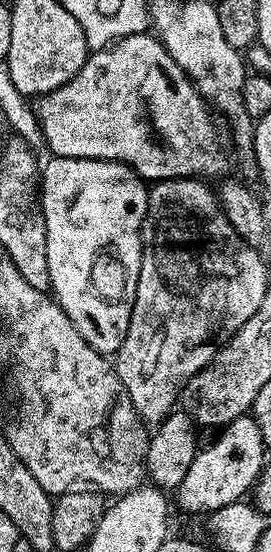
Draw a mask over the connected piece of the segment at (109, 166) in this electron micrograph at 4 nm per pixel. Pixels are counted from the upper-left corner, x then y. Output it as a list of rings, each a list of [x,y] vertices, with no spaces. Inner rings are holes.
[[[52,156],[50,160],[51,162],[48,165],[44,164],[41,169],[41,204],[45,221],[45,255],[49,265],[50,292],[65,311],[65,315],[69,315],[73,327],[77,327],[81,339],[85,339],[85,343],[89,343],[89,347],[93,347],[98,353],[104,355],[114,355],[118,353],[121,343],[129,331],[129,319],[137,295],[137,279],[141,275],[141,259],[143,258],[143,220],[147,214],[149,185],[138,173],[134,173],[130,167],[122,165],[120,161],[57,156]]]

